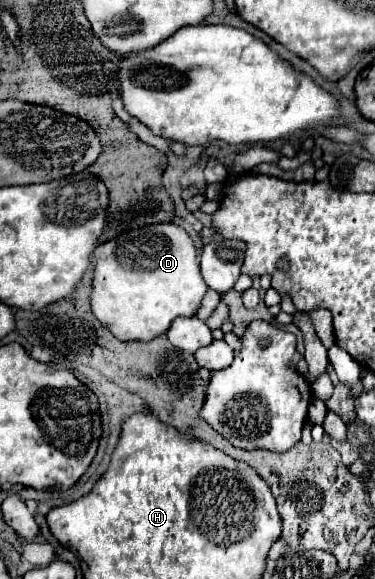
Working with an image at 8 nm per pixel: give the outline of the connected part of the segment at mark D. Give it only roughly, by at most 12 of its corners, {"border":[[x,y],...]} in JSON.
{"border":[[174,225],[94,251],[92,311],[122,341],[194,317],[208,285]]}

